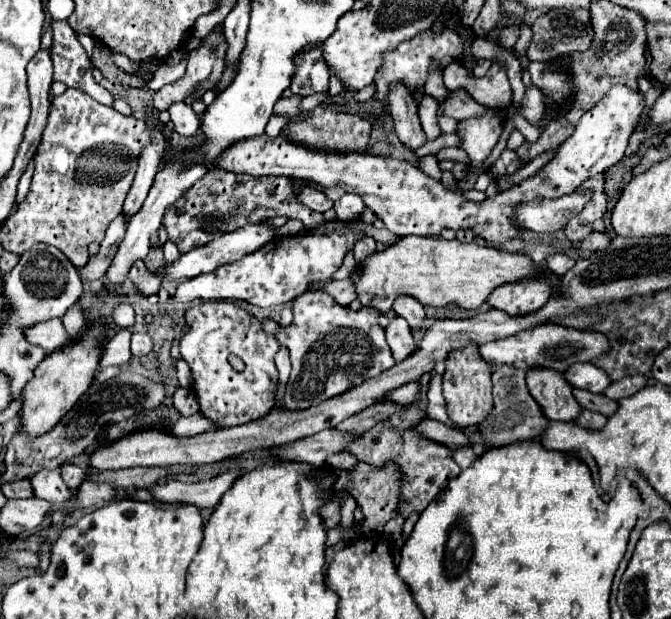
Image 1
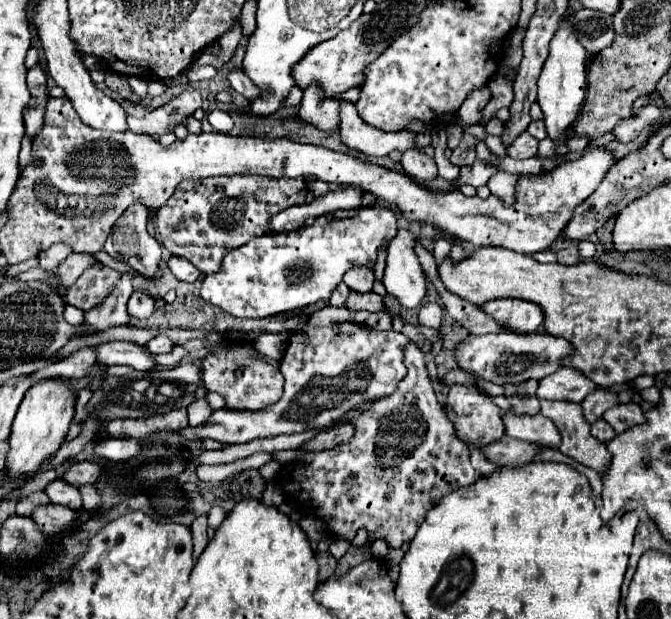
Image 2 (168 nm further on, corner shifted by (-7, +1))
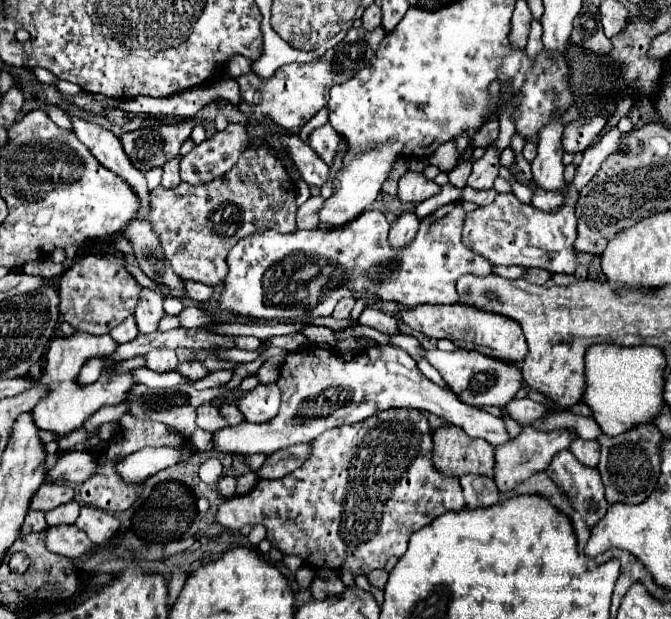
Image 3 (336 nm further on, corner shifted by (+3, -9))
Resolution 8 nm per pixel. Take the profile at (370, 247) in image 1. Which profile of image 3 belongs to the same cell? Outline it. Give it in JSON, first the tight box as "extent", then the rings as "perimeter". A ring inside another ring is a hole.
{"extent":[333,299,355,319],"perimeter":[[[341,299],[341,301],[337,303],[335,311],[333,311],[333,317],[337,317],[337,319],[347,319],[349,313],[351,313],[351,309],[353,309],[353,305],[355,305],[355,299]]]}

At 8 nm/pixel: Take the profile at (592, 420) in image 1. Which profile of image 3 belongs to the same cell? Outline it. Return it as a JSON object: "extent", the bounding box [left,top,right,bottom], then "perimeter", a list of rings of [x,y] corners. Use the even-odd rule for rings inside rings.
{"extent":[569,439,599,465],"perimeter":[[[575,439],[573,443],[571,443],[571,447],[569,447],[571,451],[573,451],[573,455],[581,461],[581,463],[585,463],[585,465],[597,465],[599,463],[599,443],[595,441],[595,439],[591,439],[591,441],[587,441],[587,439]]]}

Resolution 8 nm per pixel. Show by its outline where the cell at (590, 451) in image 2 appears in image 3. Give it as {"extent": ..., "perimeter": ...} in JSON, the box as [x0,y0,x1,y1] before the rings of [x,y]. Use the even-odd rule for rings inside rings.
{"extent":[547,449,609,527],"perimeter":[[[565,449],[553,457],[547,467],[547,475],[569,495],[573,507],[583,515],[589,527],[605,515],[609,503],[605,499],[601,473],[597,467],[583,465],[569,449]]]}

